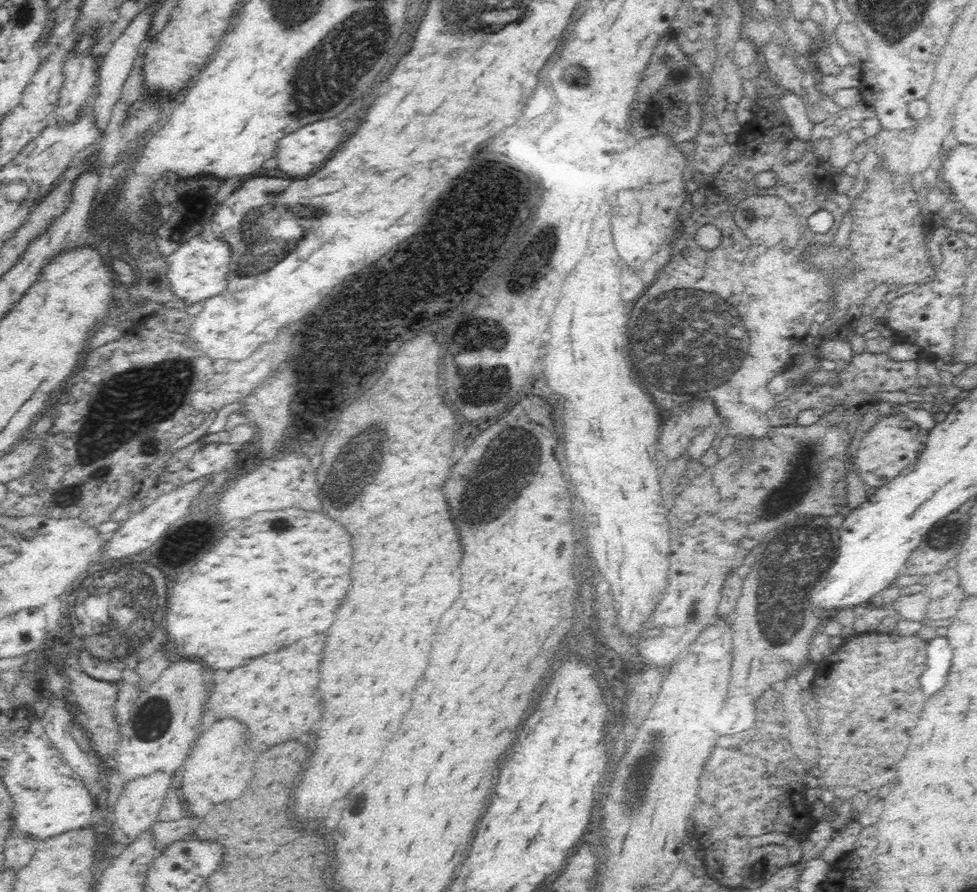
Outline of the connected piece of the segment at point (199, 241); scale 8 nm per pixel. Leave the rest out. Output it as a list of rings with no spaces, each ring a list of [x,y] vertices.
[[[198,235],[184,241],[178,250],[167,256],[166,276],[170,280],[172,292],[189,304],[201,303],[207,298],[222,294],[228,284],[231,254],[229,244],[219,238],[208,241]]]

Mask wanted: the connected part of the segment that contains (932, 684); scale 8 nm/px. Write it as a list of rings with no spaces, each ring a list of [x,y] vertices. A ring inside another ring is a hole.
[[[944,638],[932,640],[928,644],[928,666],[920,676],[920,684],[926,694],[934,694],[946,684],[950,664],[952,664],[952,648],[948,640]]]

